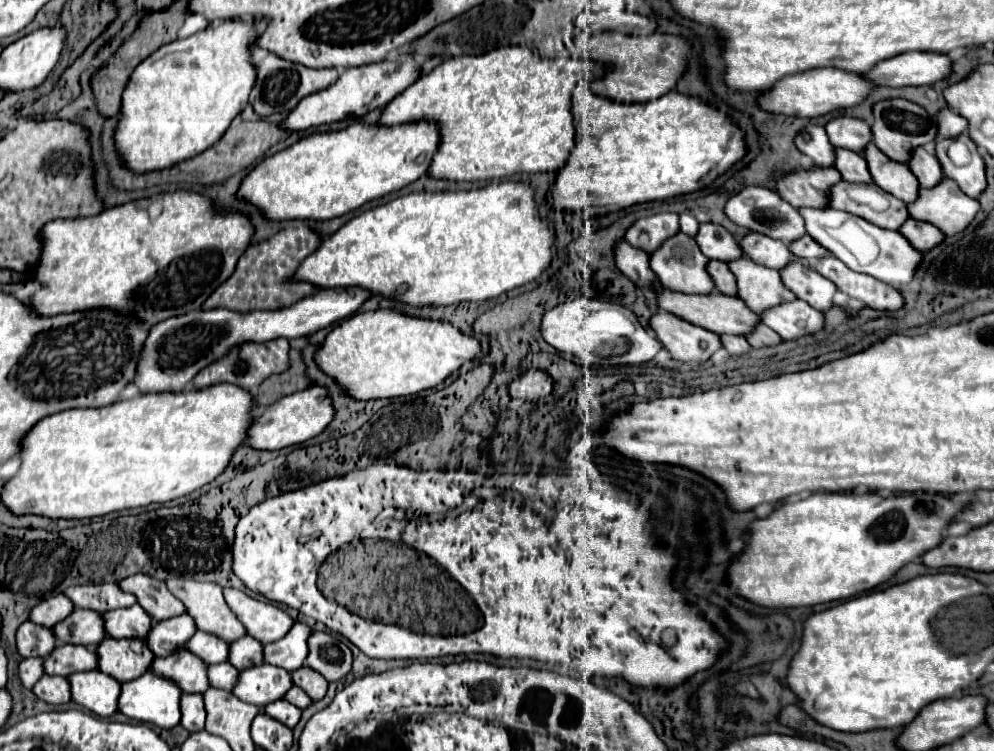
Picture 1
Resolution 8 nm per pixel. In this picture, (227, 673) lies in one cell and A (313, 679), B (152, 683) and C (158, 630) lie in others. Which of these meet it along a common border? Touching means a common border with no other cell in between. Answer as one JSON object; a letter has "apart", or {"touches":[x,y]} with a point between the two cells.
{"A":"apart","B":"apart","C":"apart"}

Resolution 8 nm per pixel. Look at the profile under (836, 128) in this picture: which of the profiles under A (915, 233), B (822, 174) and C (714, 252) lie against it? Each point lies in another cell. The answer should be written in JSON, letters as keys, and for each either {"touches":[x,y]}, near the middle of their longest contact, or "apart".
{"A":"apart","B":"apart","C":"apart"}

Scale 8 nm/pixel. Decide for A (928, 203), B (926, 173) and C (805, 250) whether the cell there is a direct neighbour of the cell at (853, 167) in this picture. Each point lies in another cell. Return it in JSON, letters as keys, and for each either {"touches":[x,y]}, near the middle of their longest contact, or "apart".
{"A":"apart","B":"apart","C":"apart"}

